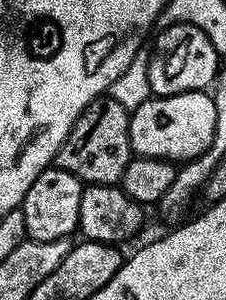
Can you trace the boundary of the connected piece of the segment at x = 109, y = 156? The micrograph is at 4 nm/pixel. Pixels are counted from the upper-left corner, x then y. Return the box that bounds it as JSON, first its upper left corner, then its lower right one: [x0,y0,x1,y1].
[53,95,133,185]

